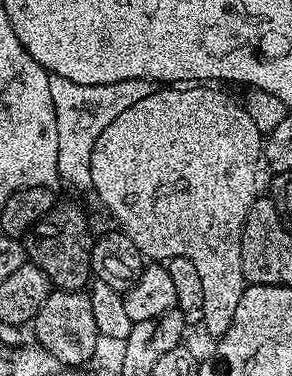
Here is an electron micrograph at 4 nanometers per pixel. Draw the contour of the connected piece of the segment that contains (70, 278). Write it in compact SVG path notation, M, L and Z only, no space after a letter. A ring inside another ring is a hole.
M58 202L55 203L52 210L48 210L48 214L44 214L44 218L40 218L40 222L36 222L31 226L30 231L24 237L24 247L29 263L35 264L49 278L55 289L64 292L80 292L92 280L90 259L92 258L92 246L95 239L95 233L90 233L90 224L86 221L86 216L81 210L74 204Z

